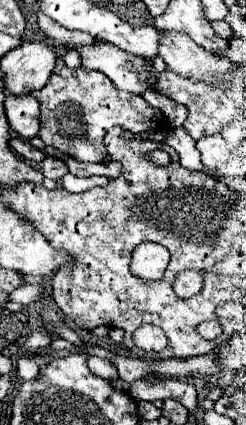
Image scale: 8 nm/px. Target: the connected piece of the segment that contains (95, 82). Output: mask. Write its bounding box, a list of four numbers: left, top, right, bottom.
[31,58,163,162]

